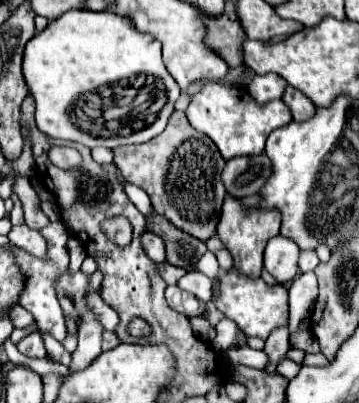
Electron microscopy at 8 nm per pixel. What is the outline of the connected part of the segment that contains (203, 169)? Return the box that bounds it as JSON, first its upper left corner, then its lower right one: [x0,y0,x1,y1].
[114,111,226,241]

